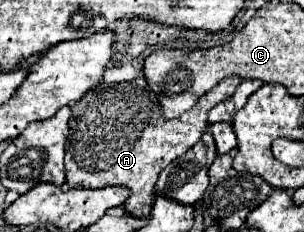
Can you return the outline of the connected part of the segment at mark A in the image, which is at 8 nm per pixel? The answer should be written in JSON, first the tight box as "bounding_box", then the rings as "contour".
{"bounding_box":[65,78,241,216],"contour":[[[145,78],[119,84],[99,84],[73,106],[65,154],[67,184],[83,188],[127,186],[131,196],[127,198],[125,210],[135,216],[149,216],[155,202],[153,188],[159,172],[175,158],[183,156],[203,136],[209,128],[209,110],[227,100],[239,84],[241,78],[223,78],[223,82],[203,94],[191,110],[173,120],[163,118],[159,98],[155,98]]]}

